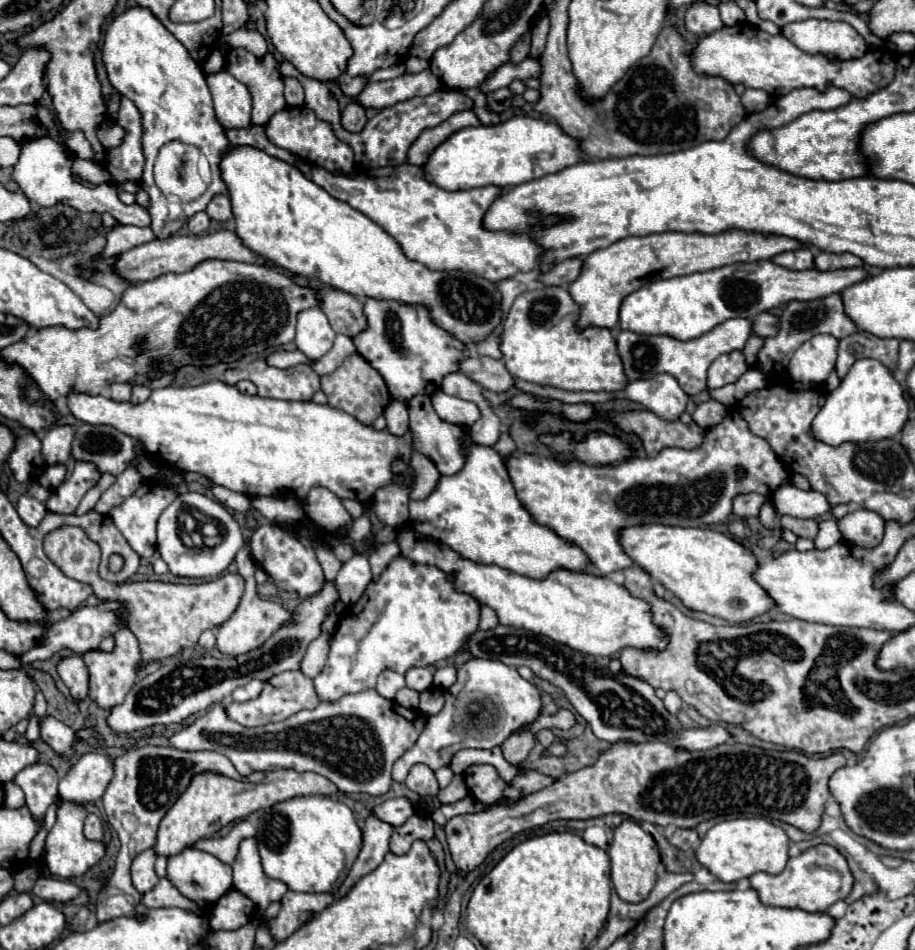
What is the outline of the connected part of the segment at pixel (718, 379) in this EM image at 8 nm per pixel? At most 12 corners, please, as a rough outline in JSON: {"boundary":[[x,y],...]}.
{"boundary":[[741,351],[711,363],[709,389],[737,381],[749,365]]}

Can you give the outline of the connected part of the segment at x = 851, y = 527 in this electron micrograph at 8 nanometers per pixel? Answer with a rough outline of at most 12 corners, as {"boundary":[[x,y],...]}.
{"boundary":[[867,509],[839,519],[845,541],[877,547],[885,519]]}

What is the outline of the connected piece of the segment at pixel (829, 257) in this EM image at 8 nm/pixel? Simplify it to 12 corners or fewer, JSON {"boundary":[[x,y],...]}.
{"boundary":[[819,251],[815,267],[821,271],[863,267],[851,253],[835,255]]}

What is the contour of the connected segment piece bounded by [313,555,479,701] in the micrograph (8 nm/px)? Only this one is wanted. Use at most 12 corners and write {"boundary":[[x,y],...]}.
{"boundary":[[395,557],[313,679],[321,701],[463,649],[479,603]]}

